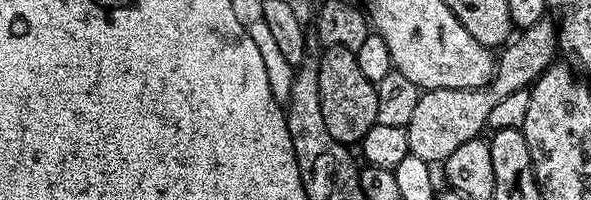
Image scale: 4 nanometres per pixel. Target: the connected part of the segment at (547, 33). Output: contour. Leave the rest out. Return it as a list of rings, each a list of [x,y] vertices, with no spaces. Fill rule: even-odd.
[[[544,18],[522,29],[498,53],[495,75],[488,87],[432,88],[424,91],[413,109],[413,118],[409,118],[406,126],[410,153],[431,166],[447,160],[457,146],[465,146],[465,142],[476,139],[482,133],[479,131],[487,128],[489,113],[497,102],[501,102],[501,98],[534,84],[542,72],[556,63],[558,52],[559,29],[556,21]]]

